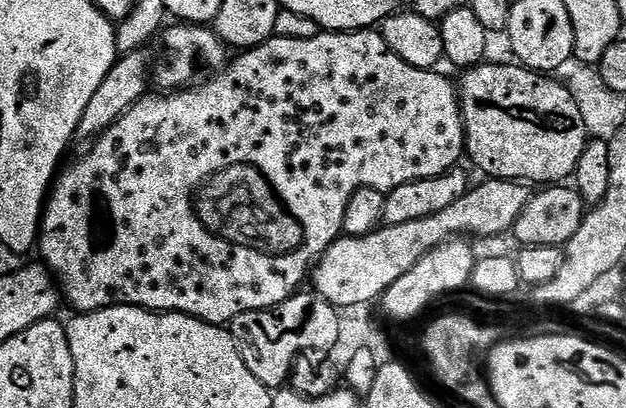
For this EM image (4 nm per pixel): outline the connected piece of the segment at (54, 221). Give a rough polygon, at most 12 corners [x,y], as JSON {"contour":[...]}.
{"contour":[[377,30],[274,35],[56,177],[74,313],[228,325],[466,155]]}

